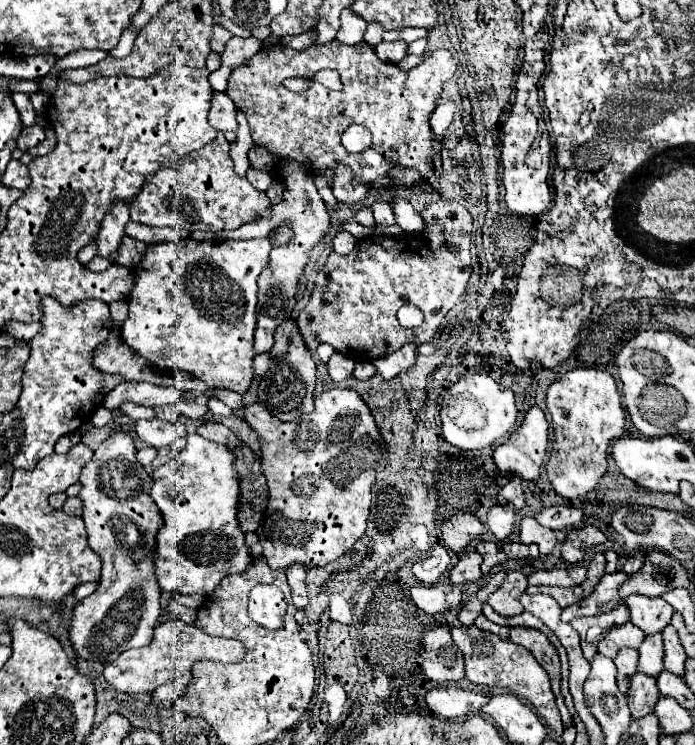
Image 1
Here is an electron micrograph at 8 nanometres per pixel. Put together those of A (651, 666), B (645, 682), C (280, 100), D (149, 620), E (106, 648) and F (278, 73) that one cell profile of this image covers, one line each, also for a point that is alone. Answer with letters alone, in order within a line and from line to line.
A
B
C F
D E

